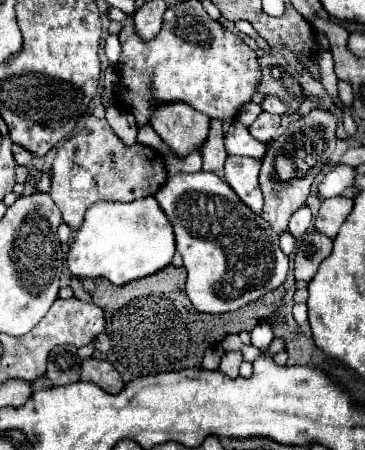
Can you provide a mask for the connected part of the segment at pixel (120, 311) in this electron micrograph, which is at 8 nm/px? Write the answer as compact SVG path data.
M168 265L152 277L132 281L132 285L112 285L104 279L94 279L96 289L92 299L104 309L106 333L112 343L112 351L122 367L126 367L134 377L156 375L162 371L180 371L180 369L198 369L202 365L202 355L208 347L218 345L226 335L238 333L242 329L250 331L260 321L266 321L278 307L284 297L284 289L278 287L268 291L262 299L224 315L200 313L188 301L184 291L186 269Z

